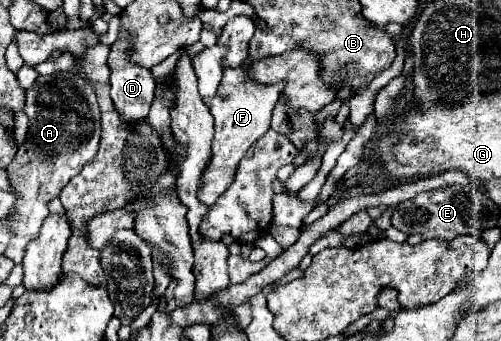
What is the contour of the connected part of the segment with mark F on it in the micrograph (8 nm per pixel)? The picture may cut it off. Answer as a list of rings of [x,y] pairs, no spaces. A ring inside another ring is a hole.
[[[247,57],[247,61],[237,69],[227,69],[223,75],[223,81],[217,89],[217,95],[205,99],[209,103],[211,115],[215,117],[215,137],[213,137],[213,159],[205,171],[203,185],[199,189],[199,199],[207,203],[209,207],[217,201],[219,195],[225,193],[225,189],[233,183],[237,163],[245,157],[247,149],[269,131],[271,127],[271,111],[279,99],[279,93],[283,91],[285,81],[275,85],[261,85],[253,79],[249,79],[249,67],[253,65],[253,59]]]

